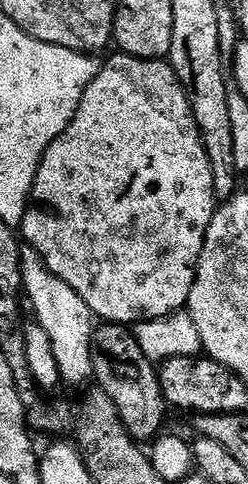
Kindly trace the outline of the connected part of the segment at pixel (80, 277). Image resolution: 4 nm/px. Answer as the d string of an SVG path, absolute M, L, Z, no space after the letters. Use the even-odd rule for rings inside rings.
M116 55L102 63L99 74L83 94L83 102L79 102L79 110L75 110L75 118L71 118L67 130L63 130L63 134L59 134L59 138L55 138L55 142L47 146L41 164L37 167L31 203L26 207L25 216L19 223L19 232L24 243L41 255L47 270L63 278L63 282L67 282L67 286L71 286L71 290L75 290L75 294L79 294L79 298L87 302L98 321L134 326L145 320L163 319L182 311L188 305L197 263L203 254L205 235L219 201L213 194L211 162L207 158L199 126L191 114L187 94L173 67L165 60L140 60L134 56Z

